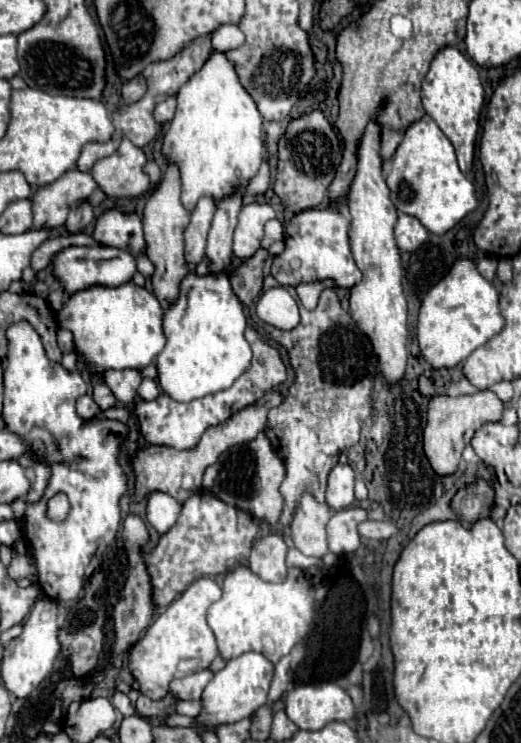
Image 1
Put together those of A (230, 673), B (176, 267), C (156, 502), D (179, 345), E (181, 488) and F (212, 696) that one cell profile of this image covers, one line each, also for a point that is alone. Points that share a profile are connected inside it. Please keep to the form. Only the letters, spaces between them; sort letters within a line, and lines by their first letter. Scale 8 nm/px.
A F
B
C
D
E

